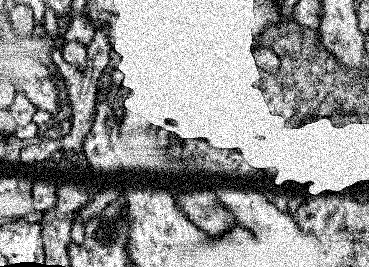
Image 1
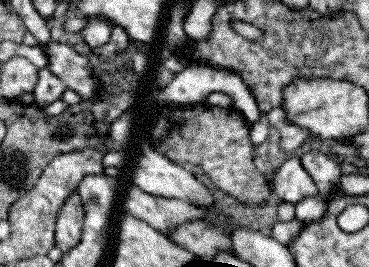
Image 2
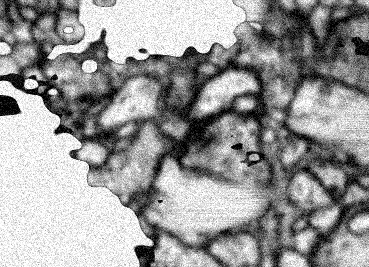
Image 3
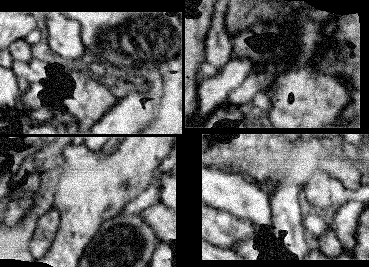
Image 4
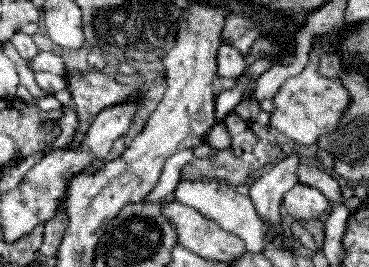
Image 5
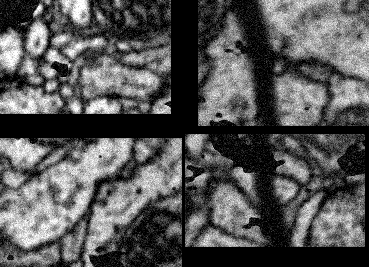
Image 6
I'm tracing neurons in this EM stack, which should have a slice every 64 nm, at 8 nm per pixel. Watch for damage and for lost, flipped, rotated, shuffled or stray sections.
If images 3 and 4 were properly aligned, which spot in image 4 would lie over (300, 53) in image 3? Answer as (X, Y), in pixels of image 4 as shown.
(290, 47)

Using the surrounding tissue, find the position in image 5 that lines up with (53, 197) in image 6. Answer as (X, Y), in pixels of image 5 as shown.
(34, 196)

